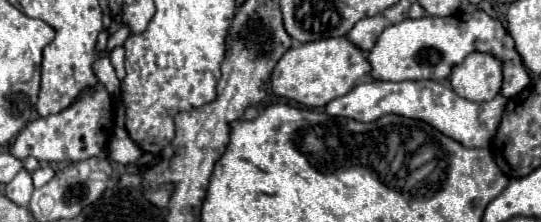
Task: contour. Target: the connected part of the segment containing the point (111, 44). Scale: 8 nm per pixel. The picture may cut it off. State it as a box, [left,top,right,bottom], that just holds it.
[107,26,129,52]

